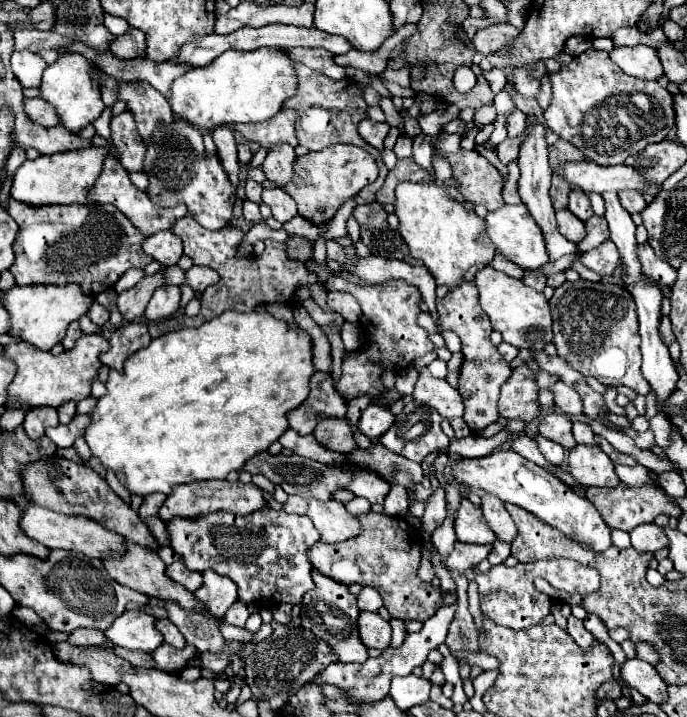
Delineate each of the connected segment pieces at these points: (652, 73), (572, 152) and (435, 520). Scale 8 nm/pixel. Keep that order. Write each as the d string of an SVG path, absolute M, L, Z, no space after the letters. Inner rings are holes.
M637 44L637 46L623 46L623 48L613 48L609 52L611 60L629 76L633 78L643 78L643 80L659 80L663 76L661 62L657 58L655 48Z
M557 140L551 146L551 168L561 166L563 162L581 162L581 160L585 160L581 150L565 140Z
M439 488L427 502L425 502L425 514L421 518L421 528L431 534L435 528L439 528L443 524L443 518L447 518L447 510L445 510L445 492L443 488Z

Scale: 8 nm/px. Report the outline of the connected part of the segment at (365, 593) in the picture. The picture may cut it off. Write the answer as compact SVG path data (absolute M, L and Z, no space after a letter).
M363 588L361 594L357 596L357 606L359 610L367 610L367 612L377 612L383 606L381 596L377 594L377 590L373 588Z

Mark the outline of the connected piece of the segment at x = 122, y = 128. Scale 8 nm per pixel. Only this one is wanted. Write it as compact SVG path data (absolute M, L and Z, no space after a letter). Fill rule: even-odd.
M125 110L117 116L113 116L113 142L119 146L119 160L127 172L141 172L143 168L143 154L145 146L139 138L135 118L131 118L131 112Z

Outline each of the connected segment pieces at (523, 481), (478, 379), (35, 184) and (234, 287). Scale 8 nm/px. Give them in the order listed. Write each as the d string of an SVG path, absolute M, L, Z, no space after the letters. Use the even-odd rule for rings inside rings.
M495 450L489 456L475 458L475 460L463 458L451 468L449 474L455 478L455 482L459 482L465 488L483 490L487 494L495 494L503 502L525 508L527 512L535 514L539 520L547 522L549 526L557 528L559 532L567 534L569 538L577 540L579 544L583 544L595 552L603 552L613 544L611 528L605 524L601 514L595 510L595 506L587 498L575 494L557 476L553 476L545 468L539 468L537 464L529 462L515 450Z
M463 282L463 286L457 286L445 298L437 300L437 310L439 310L439 322L443 330L451 330L461 338L463 364L461 364L457 390L465 404L463 420L473 432L483 432L489 424L499 420L499 412L497 412L499 388L511 376L511 368L489 340L491 324L487 314L483 314L479 306L479 294L473 282Z
M83 148L75 152L61 152L53 156L39 156L37 160L25 160L15 176L11 186L11 196L25 204L85 204L87 192L101 174L103 158L109 154L107 148Z
M189 214L181 220L175 220L171 226L171 232L177 234L183 240L183 250L185 254L193 260L193 264L199 266L209 266L217 270L221 280L213 286L209 286L203 296L201 296L201 310L197 316L189 318L185 314L181 316L171 316L167 320L157 320L149 322L149 334L151 338L159 338L161 334L181 330L181 328L197 328L211 318L223 314L225 310L239 310L239 312L251 312L257 302L281 302L281 304L293 304L295 288L303 282L317 282L315 274L309 274L305 270L305 264L299 260L293 260L287 256L287 244L281 244L271 239L264 241L265 249L260 255L251 255L248 257L237 256L237 246L243 238L243 232L237 230L235 226L225 226L221 230L205 230L199 226Z

